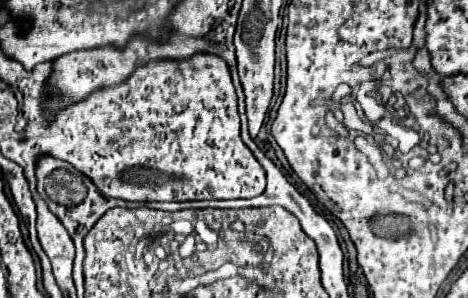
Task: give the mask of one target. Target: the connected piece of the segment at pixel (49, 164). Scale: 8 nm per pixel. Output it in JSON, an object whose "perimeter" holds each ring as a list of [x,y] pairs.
{"perimeter":[[[42,157],[42,159],[40,159],[40,167],[38,167],[38,183],[46,181],[46,175],[50,175],[50,171],[58,171],[58,169],[56,169],[56,159],[52,159],[52,157]]]}

